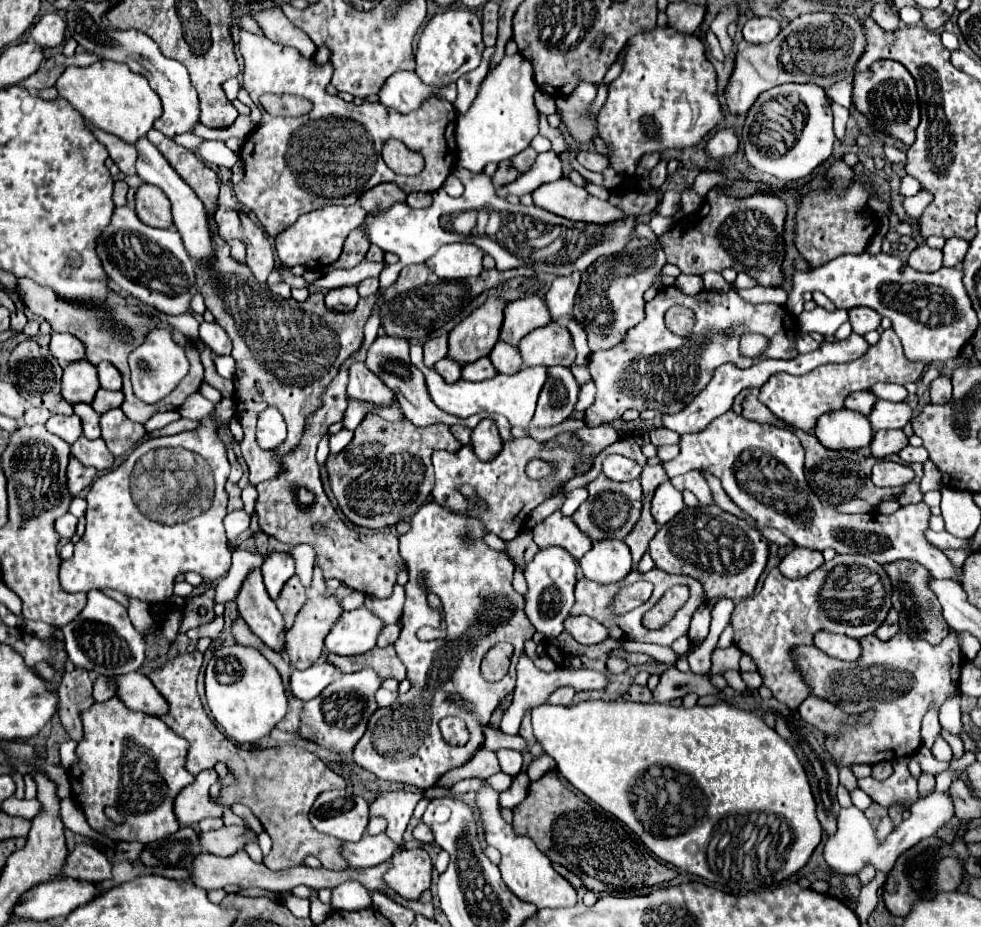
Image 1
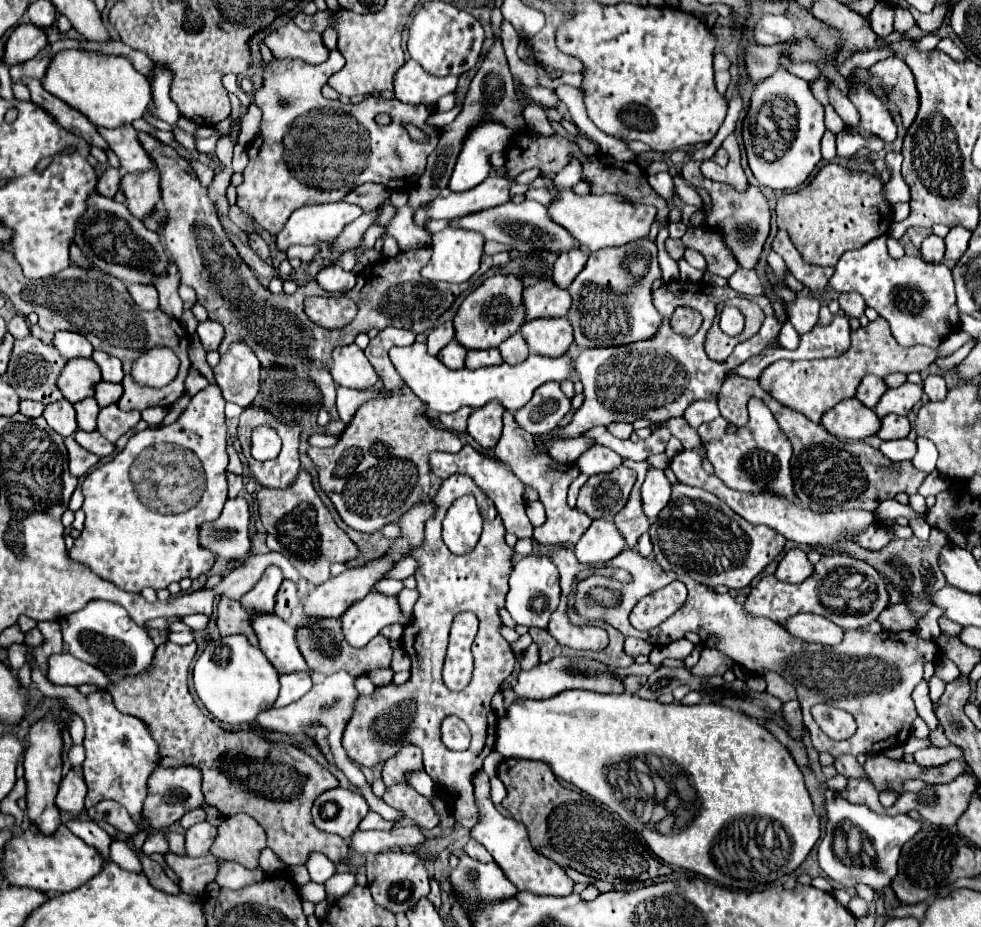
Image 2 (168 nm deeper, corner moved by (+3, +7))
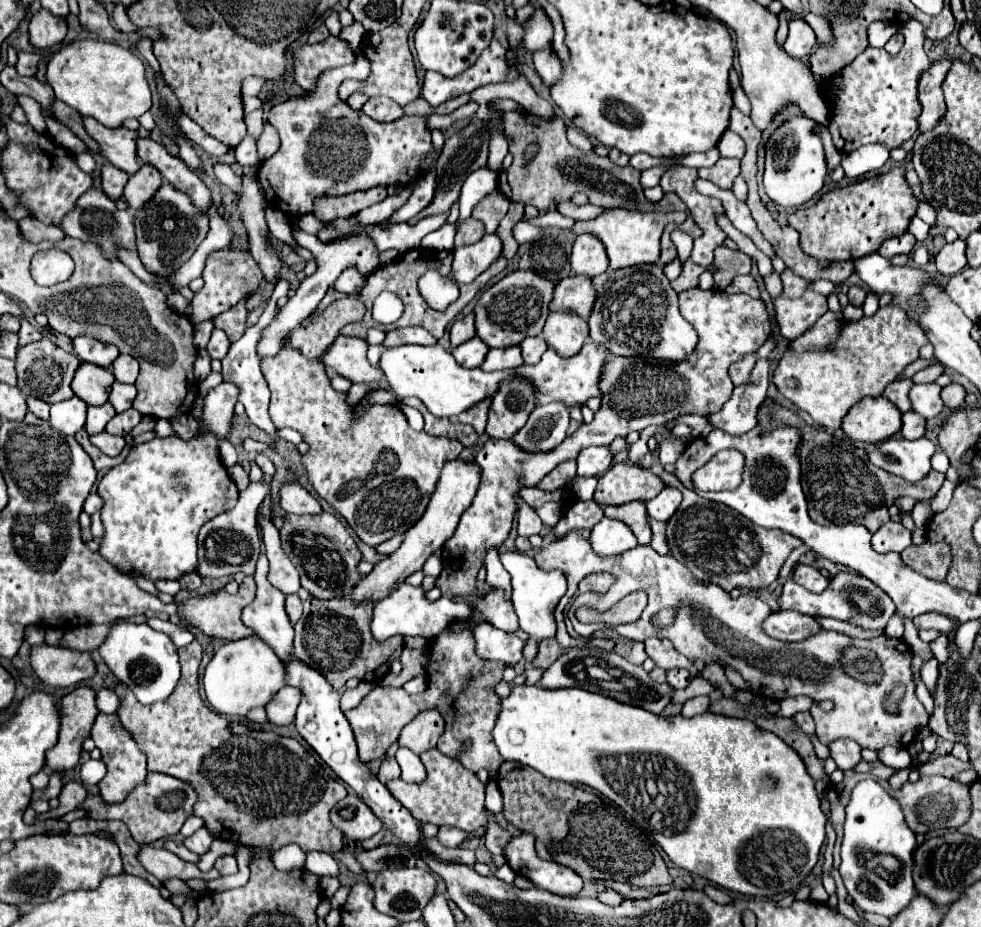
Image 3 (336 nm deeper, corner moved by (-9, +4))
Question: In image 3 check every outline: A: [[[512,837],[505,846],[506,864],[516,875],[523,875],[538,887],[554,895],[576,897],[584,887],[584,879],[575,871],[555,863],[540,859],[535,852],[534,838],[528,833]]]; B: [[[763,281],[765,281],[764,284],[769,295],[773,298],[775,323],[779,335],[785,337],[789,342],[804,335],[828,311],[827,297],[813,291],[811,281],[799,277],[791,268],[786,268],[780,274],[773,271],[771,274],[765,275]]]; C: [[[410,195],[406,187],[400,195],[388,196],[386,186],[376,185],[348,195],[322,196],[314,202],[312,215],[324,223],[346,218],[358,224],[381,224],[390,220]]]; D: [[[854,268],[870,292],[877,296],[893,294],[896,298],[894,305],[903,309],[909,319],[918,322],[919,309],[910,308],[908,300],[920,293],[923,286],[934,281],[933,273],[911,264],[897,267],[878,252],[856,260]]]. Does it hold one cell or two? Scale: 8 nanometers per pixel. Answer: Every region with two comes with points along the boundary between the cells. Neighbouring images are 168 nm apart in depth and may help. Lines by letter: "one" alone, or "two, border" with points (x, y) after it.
A: one
B: two, border (780, 274), (781, 290), (772, 297)
C: two, border (387, 196), (356, 212), (351, 218)
D: one

